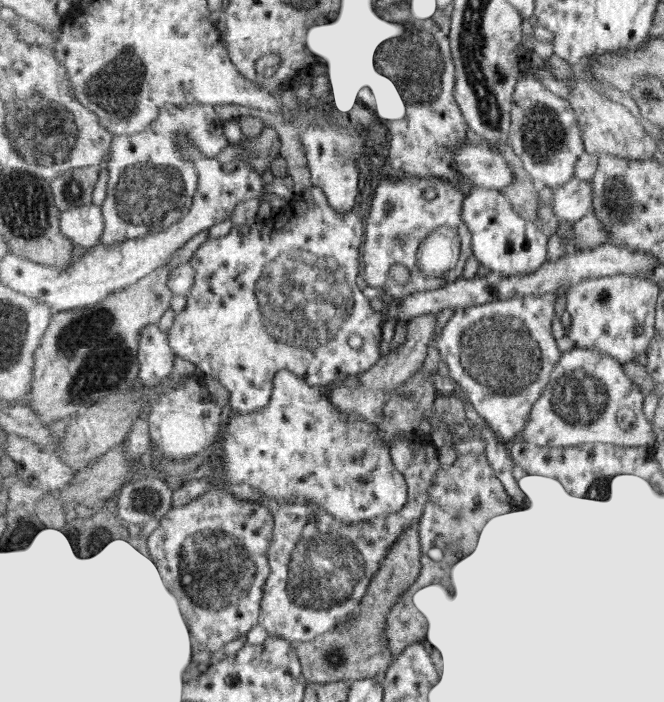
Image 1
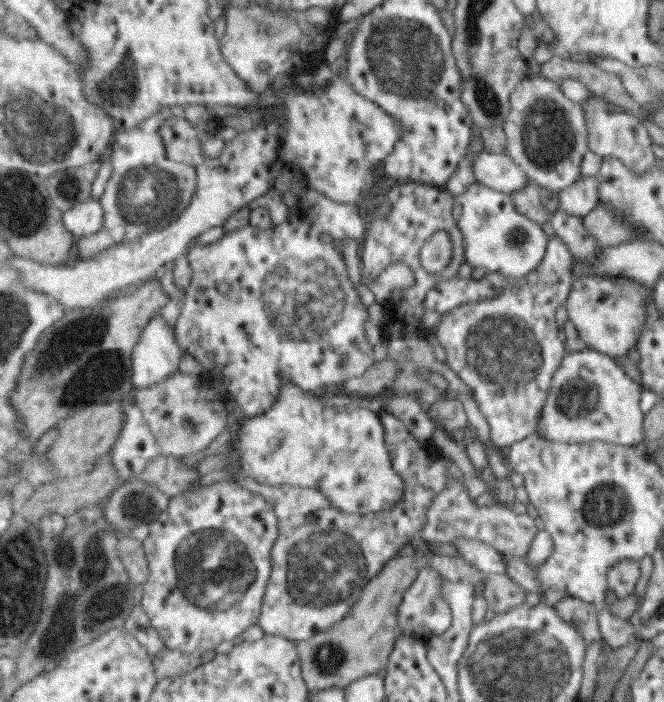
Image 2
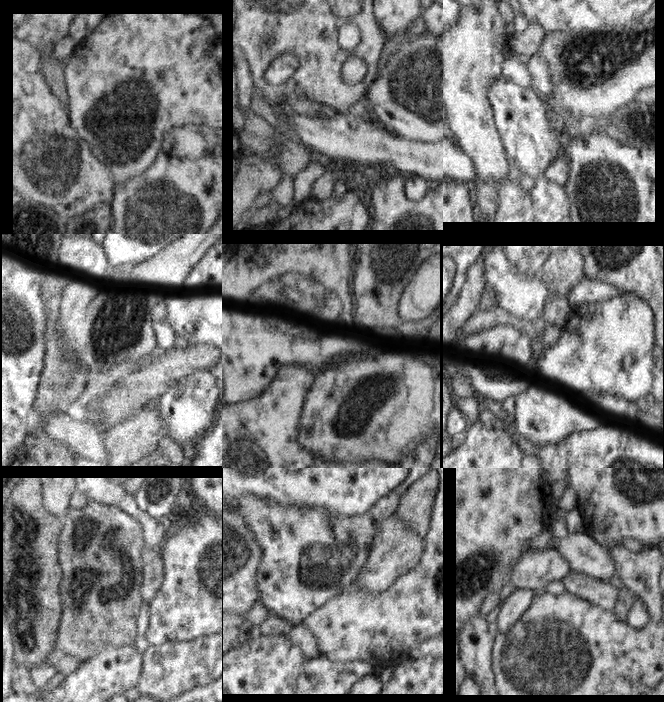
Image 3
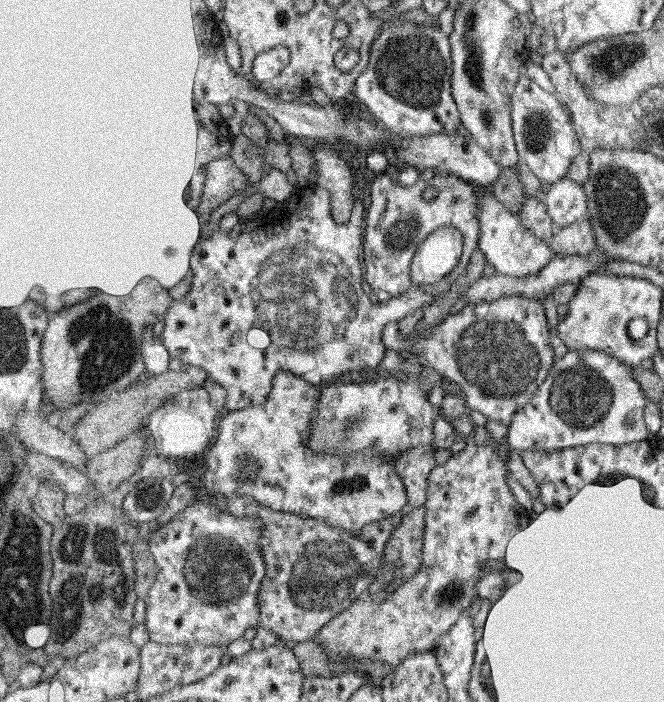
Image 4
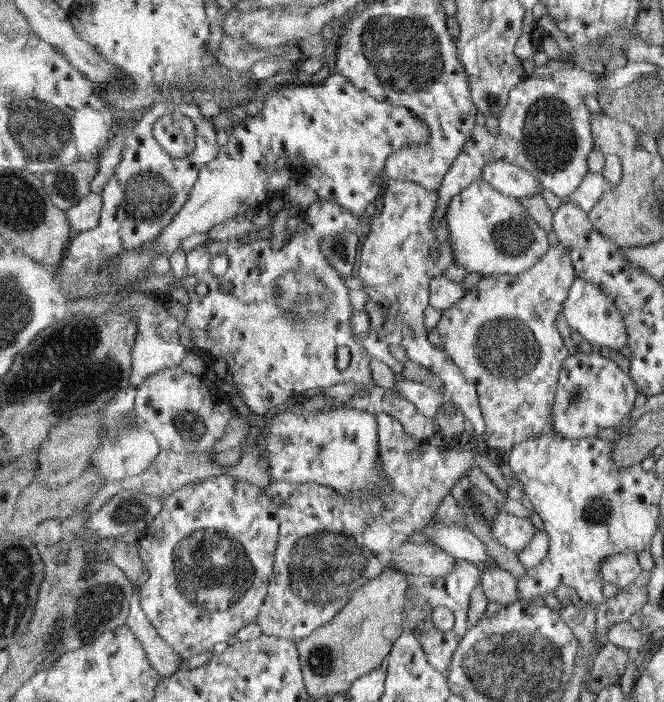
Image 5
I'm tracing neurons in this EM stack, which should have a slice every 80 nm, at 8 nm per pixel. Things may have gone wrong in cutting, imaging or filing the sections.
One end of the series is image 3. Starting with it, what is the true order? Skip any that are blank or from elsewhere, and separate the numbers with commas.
3, 4, 1, 2, 5

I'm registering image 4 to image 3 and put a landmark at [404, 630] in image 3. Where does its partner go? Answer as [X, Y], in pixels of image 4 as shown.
[400, 648]

